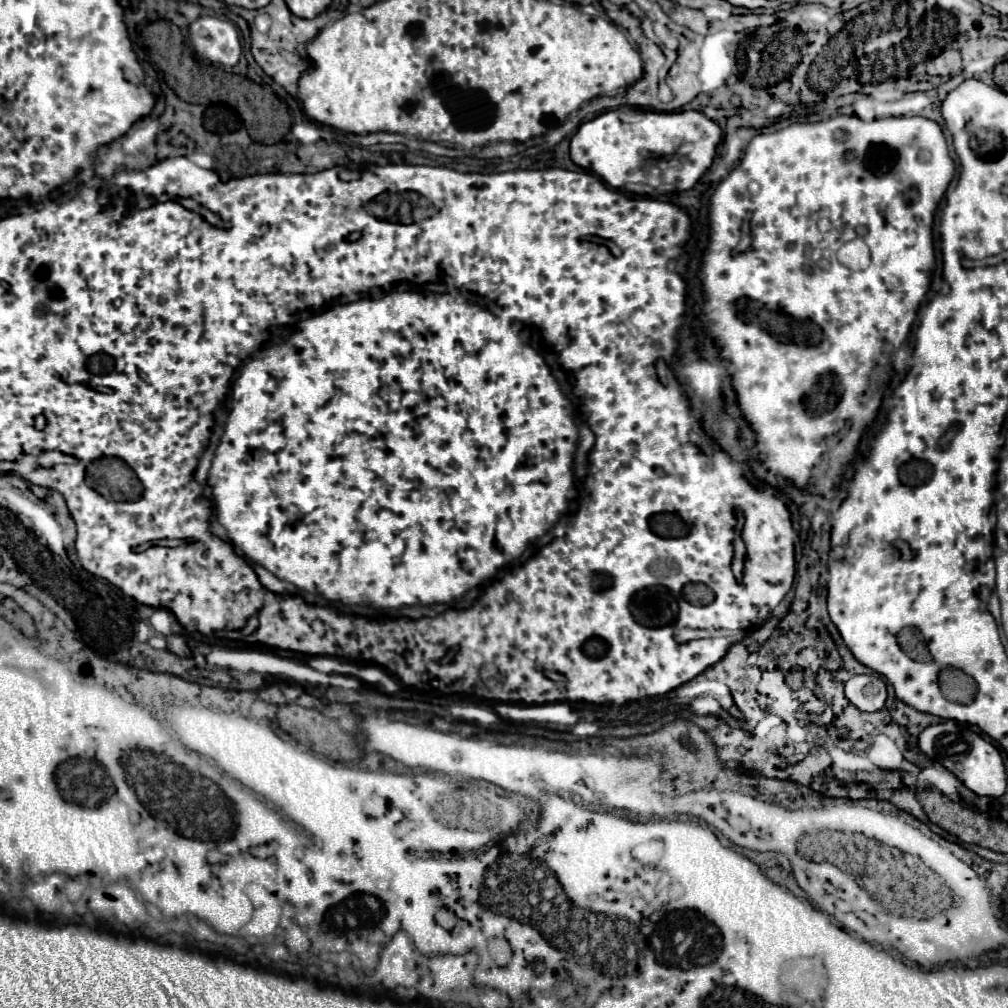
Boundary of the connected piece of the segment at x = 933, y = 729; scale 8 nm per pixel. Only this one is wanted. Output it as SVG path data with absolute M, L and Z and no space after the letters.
M947 721L929 725L919 735L919 749L933 761L941 763L945 769L949 769L967 789L971 789L977 795L987 797L1001 797L1007 789L1007 773L1003 767L1001 753L995 749L993 743L985 741L979 733L969 729L959 729L959 723Z

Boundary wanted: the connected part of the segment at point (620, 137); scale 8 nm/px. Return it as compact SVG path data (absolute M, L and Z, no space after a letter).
M617 109L605 111L595 119L583 123L571 139L571 161L581 169L597 175L607 185L621 189L627 183L641 183L641 163L647 155L657 155L665 159L677 157L681 147L691 147L687 155L679 155L681 161L675 187L679 191L691 189L699 177L711 167L717 145L722 141L723 131L715 121L707 119L701 111L639 111L639 109Z

